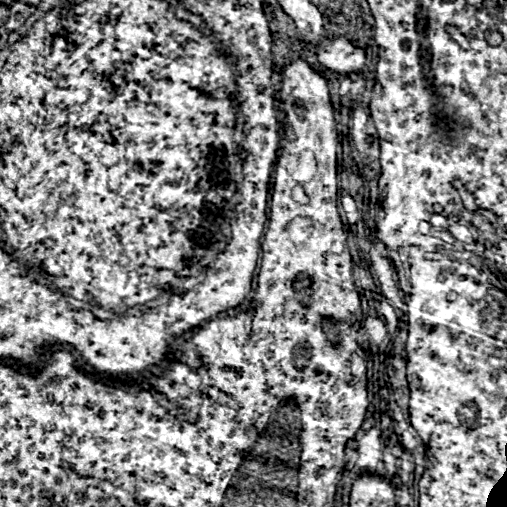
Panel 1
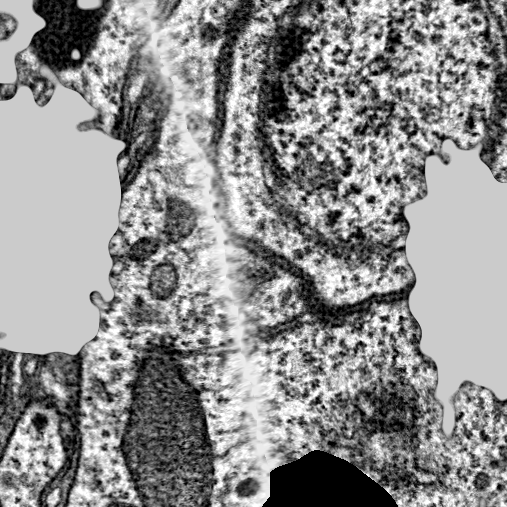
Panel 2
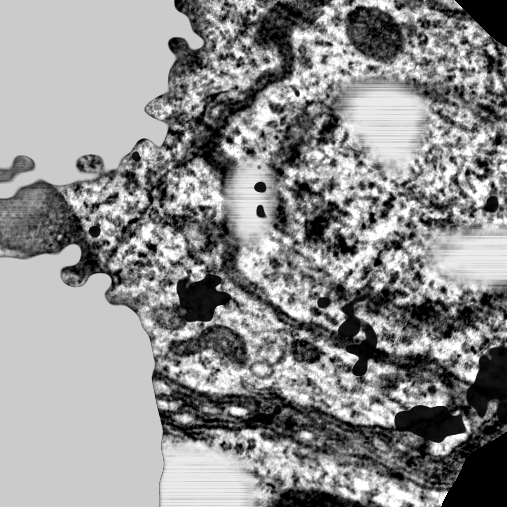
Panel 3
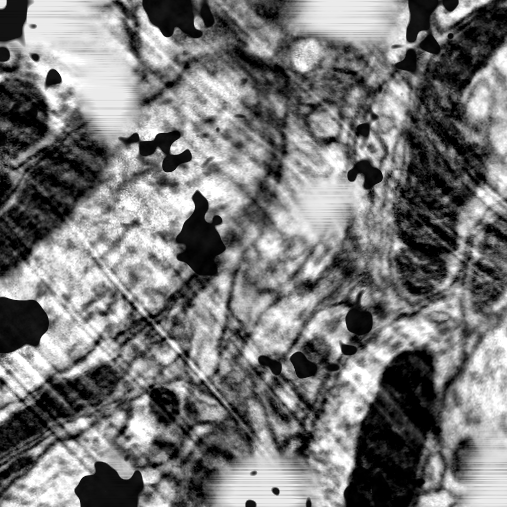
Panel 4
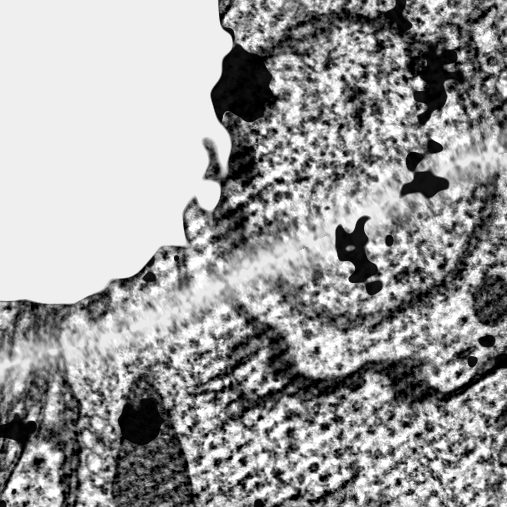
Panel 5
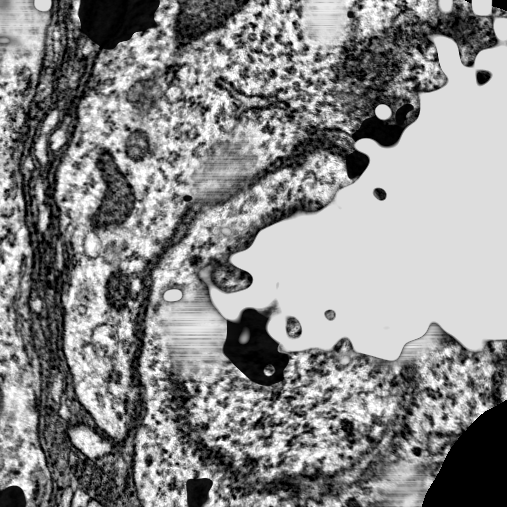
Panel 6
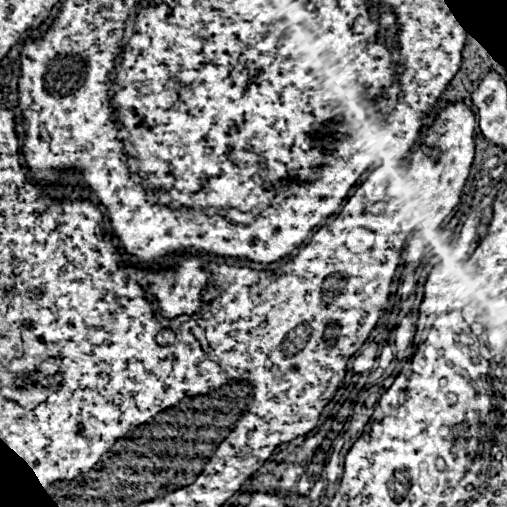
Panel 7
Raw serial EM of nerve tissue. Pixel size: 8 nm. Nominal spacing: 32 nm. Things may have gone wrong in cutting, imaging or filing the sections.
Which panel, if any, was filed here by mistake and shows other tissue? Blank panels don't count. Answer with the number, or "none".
4

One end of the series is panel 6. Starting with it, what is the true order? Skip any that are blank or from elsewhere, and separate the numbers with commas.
6, 3, 2, 7, 5, 1

